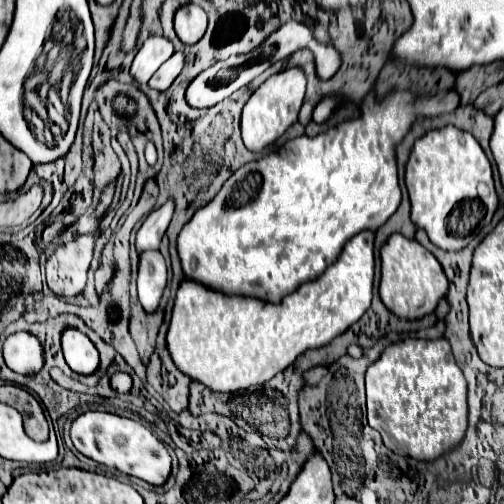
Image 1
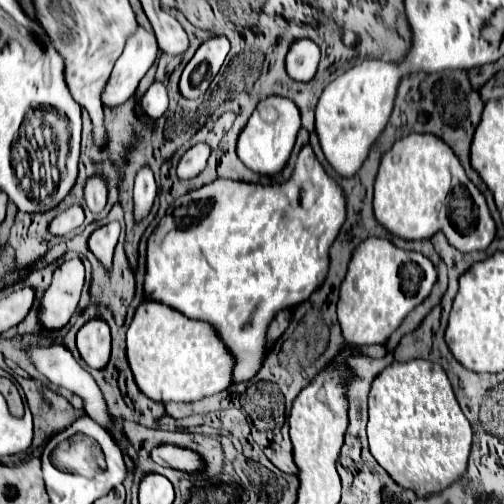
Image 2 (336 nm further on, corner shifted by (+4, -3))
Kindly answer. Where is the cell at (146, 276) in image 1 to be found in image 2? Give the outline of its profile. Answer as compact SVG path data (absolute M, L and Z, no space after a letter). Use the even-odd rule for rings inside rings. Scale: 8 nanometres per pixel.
M144 165L142 169L138 169L136 179L134 179L134 219L136 221L146 219L154 197L156 197L154 175L152 175L150 167Z

